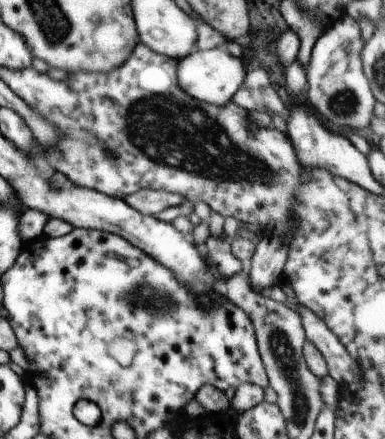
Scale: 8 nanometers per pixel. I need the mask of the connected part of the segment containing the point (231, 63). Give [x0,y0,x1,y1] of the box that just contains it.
[178,46,247,106]

